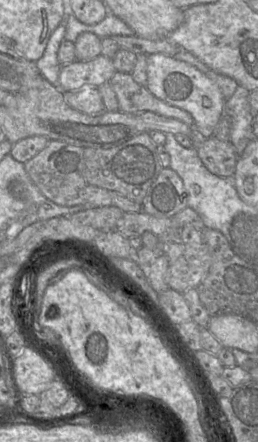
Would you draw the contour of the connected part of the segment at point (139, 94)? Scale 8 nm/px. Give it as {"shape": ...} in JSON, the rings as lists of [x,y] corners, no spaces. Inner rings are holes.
{"shape":[[[116,71],[108,83],[117,96],[118,111],[153,112],[193,126],[193,119],[188,112],[158,99],[145,86],[136,83],[130,74]]]}

